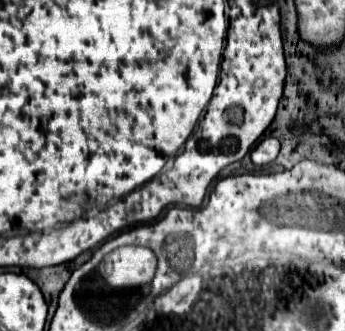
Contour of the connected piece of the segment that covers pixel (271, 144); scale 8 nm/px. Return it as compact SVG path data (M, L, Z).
M266 137L254 147L250 157L254 165L266 165L266 163L272 163L278 157L278 153L280 153L280 141L274 137Z

